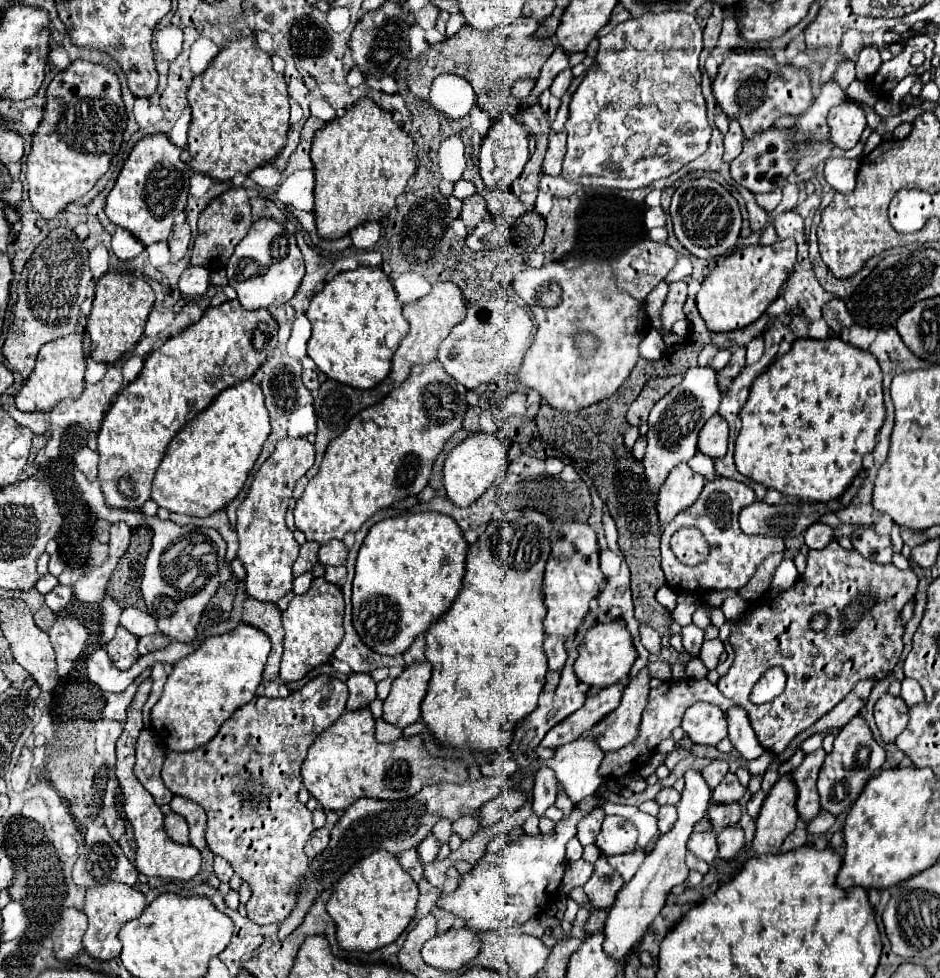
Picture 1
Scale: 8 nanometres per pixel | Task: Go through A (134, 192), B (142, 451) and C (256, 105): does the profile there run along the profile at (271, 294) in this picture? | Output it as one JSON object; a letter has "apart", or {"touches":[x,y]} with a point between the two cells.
{"A":"apart","B":{"touches":[247,309]},"C":"apart"}

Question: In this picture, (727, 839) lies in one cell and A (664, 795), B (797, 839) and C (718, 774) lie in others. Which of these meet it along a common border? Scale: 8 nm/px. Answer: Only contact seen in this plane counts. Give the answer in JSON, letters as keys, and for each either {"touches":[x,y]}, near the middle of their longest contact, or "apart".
{"A":"apart","B":"apart","C":"apart"}

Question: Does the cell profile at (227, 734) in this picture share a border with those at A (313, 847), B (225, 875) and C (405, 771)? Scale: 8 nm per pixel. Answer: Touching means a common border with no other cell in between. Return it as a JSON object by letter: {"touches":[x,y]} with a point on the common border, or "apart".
{"A":{"touches":[304,845]},"B":{"touches":[226,861]},"C":{"touches":[312,744]}}

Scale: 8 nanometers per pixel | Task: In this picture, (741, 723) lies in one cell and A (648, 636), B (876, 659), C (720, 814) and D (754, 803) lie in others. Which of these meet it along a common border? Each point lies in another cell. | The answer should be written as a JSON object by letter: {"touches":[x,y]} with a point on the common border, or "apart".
{"A":"apart","B":{"touches":[752,727]},"C":"apart","D":"apart"}

